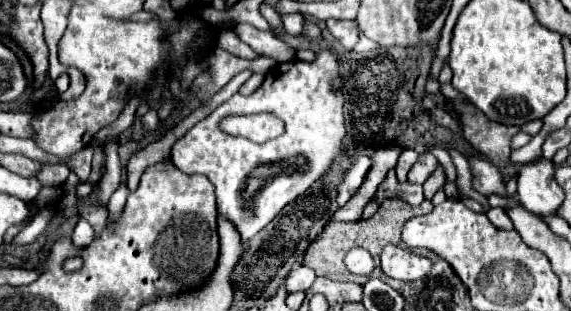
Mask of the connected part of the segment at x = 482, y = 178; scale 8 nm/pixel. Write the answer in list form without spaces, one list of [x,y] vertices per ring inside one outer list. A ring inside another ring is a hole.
[[[471,158],[469,164],[471,164],[471,172],[473,172],[473,188],[479,194],[483,194],[483,196],[497,194],[497,196],[503,196],[503,198],[509,198],[509,200],[515,198],[515,196],[507,194],[503,174],[491,162],[485,162],[485,160],[479,160],[479,158]]]

